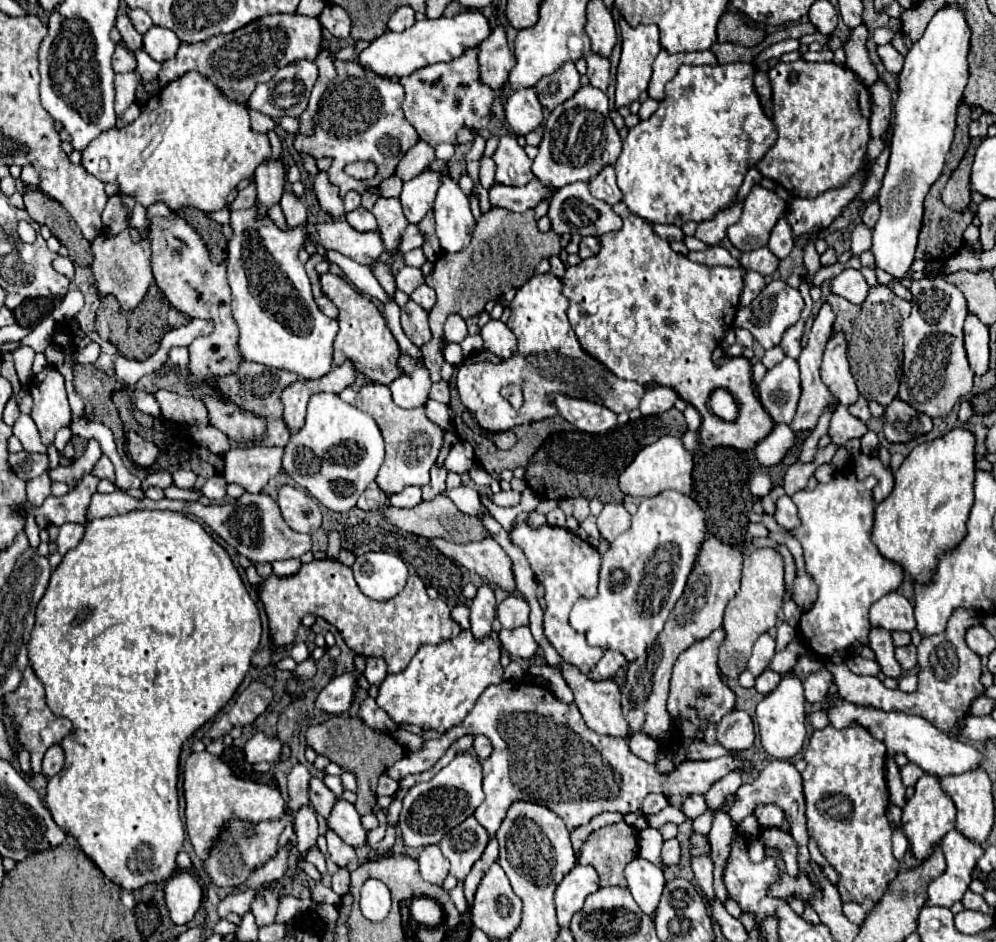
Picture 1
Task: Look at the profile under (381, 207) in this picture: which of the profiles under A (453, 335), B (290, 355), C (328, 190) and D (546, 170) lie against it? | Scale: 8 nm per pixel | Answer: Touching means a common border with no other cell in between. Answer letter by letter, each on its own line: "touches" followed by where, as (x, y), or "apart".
A: apart
B: touches (382, 240)
C: apart
D: apart

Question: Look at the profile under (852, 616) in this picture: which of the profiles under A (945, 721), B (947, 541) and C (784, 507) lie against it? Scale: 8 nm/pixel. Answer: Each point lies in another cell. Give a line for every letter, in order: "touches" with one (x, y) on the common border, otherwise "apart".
A: touches (836, 651)
B: touches (877, 546)
C: touches (797, 514)

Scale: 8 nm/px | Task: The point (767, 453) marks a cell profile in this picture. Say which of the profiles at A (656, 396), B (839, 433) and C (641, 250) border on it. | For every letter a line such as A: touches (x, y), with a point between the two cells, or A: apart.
A: apart
B: apart
C: touches (763, 438)

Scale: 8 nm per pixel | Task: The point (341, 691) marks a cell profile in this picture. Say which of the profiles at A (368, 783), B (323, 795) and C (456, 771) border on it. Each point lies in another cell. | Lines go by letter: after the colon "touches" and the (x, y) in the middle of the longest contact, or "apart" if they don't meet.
A: touches (335, 714)
B: apart
C: apart

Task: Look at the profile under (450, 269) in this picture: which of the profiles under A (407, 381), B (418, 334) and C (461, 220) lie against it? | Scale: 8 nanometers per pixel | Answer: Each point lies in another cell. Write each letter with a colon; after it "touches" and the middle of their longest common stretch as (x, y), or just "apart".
A: touches (428, 374)
B: touches (430, 331)
C: touches (466, 245)

